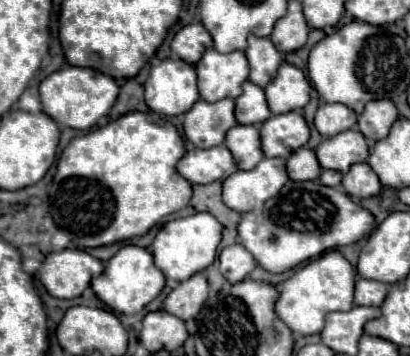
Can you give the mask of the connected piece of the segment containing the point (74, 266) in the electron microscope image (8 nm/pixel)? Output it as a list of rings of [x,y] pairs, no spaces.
[[[80,249],[48,253],[36,277],[52,297],[74,299],[90,287],[90,281],[104,271],[102,261]]]

